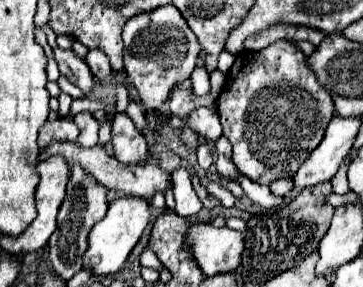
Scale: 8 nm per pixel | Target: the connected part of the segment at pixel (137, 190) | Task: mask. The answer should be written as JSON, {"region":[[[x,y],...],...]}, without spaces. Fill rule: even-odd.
{"region":[[[51,142],[51,146],[45,146],[45,148],[39,150],[37,162],[47,160],[51,156],[63,156],[69,168],[81,166],[83,170],[93,174],[109,190],[119,190],[119,192],[123,192],[127,196],[139,196],[139,198],[147,198],[149,200],[155,192],[165,192],[165,188],[171,182],[171,176],[165,170],[161,170],[159,166],[153,166],[153,164],[125,166],[119,160],[115,160],[113,156],[109,156],[101,144],[95,144],[93,148],[85,148],[85,146],[79,146],[77,142]]]}

